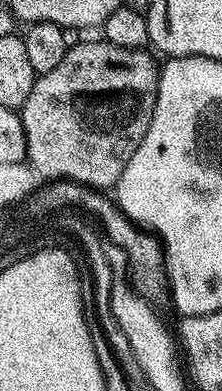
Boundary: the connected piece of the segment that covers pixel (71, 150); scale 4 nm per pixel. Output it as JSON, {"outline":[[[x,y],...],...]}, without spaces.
{"outline":[[[81,40],[67,49],[64,60],[60,60],[52,72],[37,75],[20,113],[26,133],[25,161],[39,179],[67,178],[102,192],[107,189],[105,186],[117,187],[128,160],[132,160],[132,152],[140,148],[140,140],[144,140],[144,132],[148,132],[148,124],[152,124],[160,66],[157,61],[154,63],[155,55],[146,50],[116,48],[116,44],[97,41]]]}

